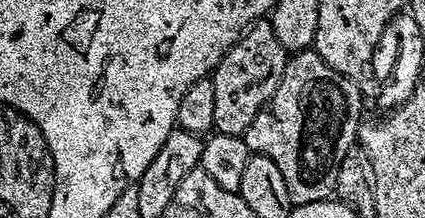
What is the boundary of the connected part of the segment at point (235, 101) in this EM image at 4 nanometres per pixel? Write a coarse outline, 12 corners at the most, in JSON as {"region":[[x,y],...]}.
{"region":[[269,19],[212,73],[213,131],[245,137],[287,59]]}

